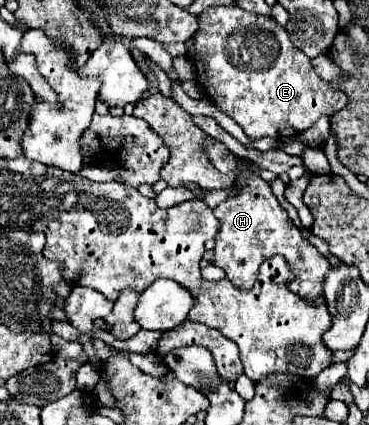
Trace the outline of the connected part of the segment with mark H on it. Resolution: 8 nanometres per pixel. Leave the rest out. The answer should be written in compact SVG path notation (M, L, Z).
M204 141L202 149L206 151L210 163L220 173L234 173L236 179L240 179L242 175L246 177L246 185L236 195L228 197L214 209L214 217L220 221L220 231L216 235L216 247L214 247L214 255L216 255L214 265L224 269L226 277L238 289L250 289L256 281L260 263L274 255L282 255L286 257L290 269L296 273L296 279L290 281L290 289L308 301L318 299L318 295L322 295L324 275L330 269L328 259L320 255L318 249L300 235L300 229L292 223L288 213L278 205L270 185L264 179L260 179L256 173L238 171L240 159L232 151L228 151L222 141Z

